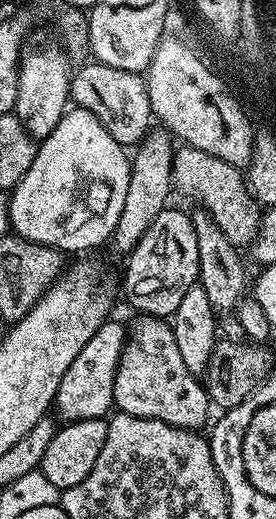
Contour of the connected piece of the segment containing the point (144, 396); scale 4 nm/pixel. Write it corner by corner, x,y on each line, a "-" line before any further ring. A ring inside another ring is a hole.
152,316
140,319
137,326
137,339
128,343
127,349
117,368
113,401
116,409
123,414
157,420
168,426
176,426
179,430
200,431
205,421
208,423
211,399
202,383
183,364
183,356
179,356
179,348
175,344
172,325
168,321

